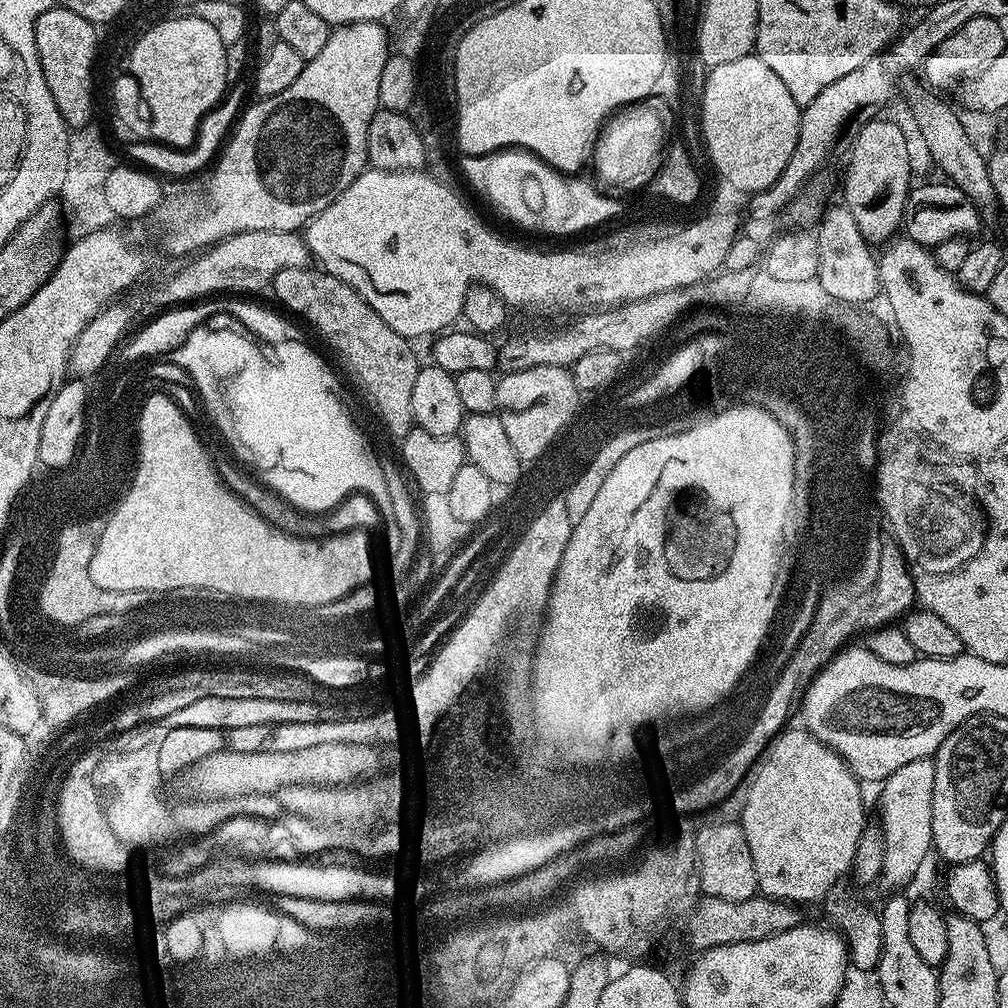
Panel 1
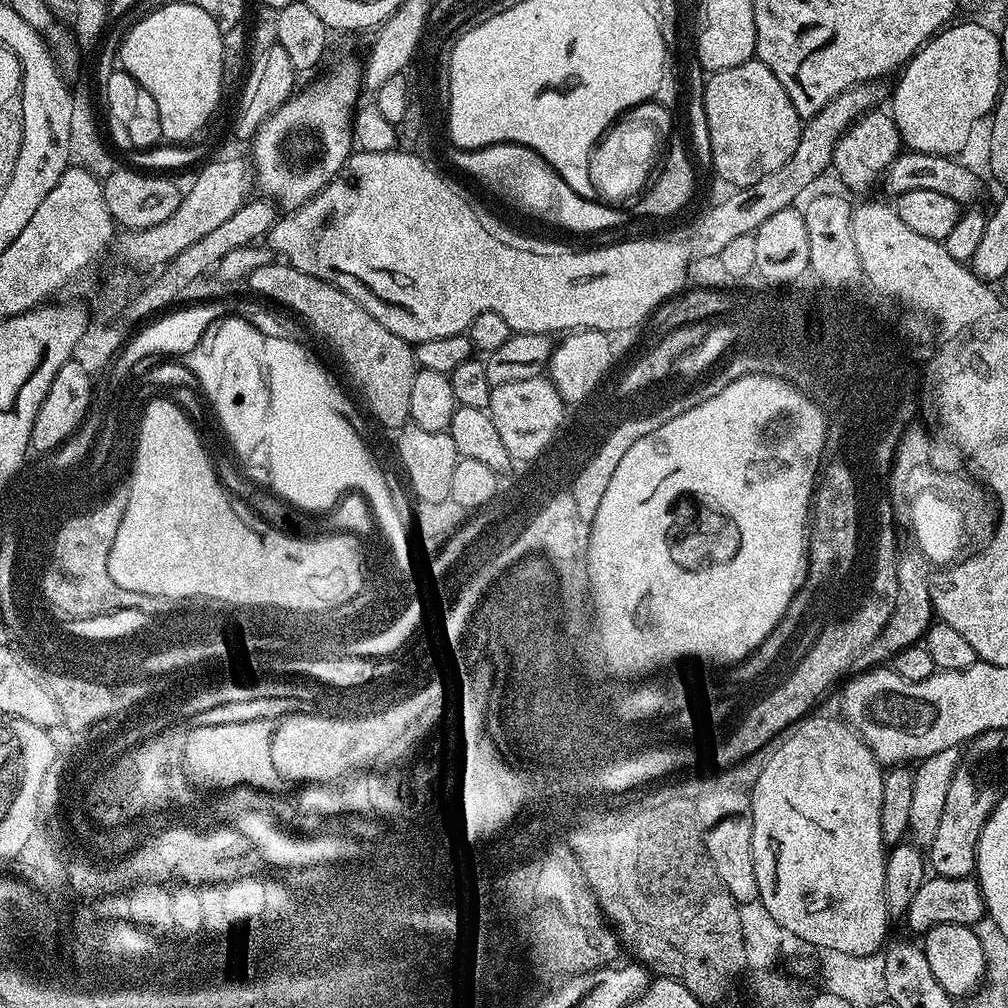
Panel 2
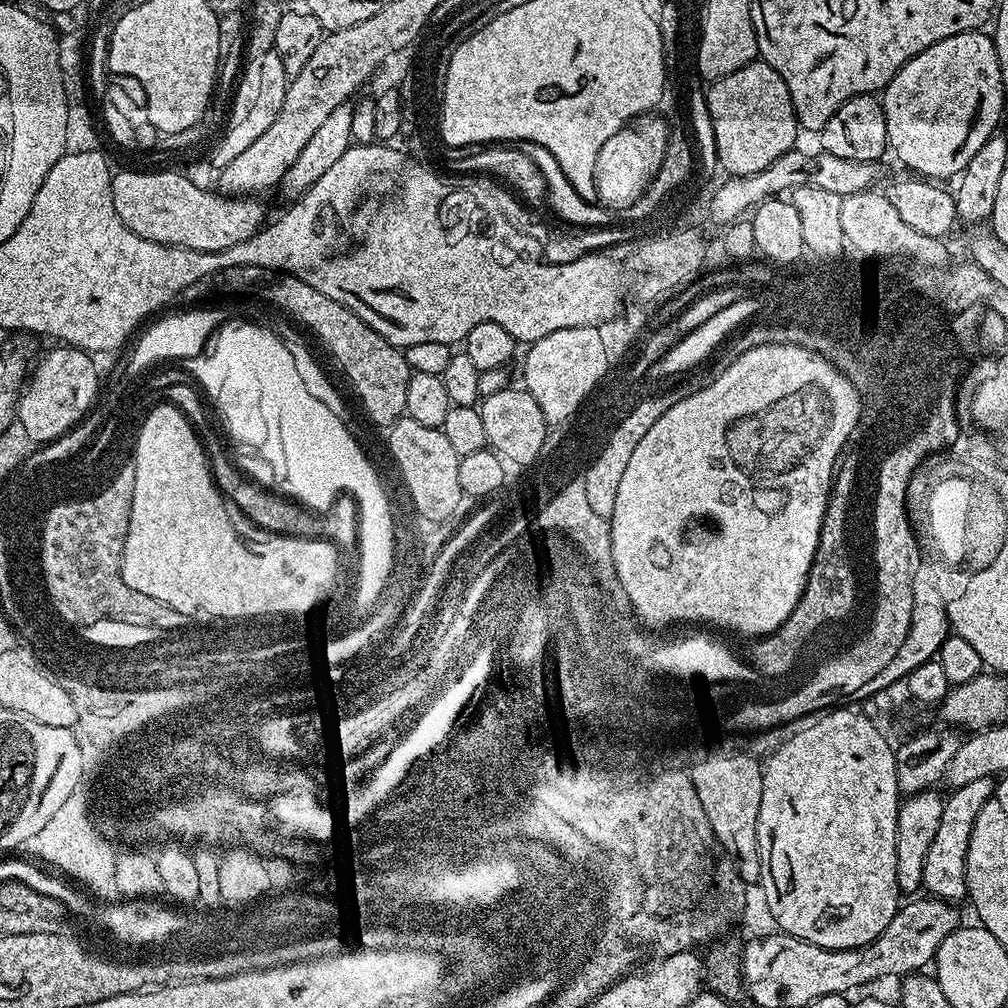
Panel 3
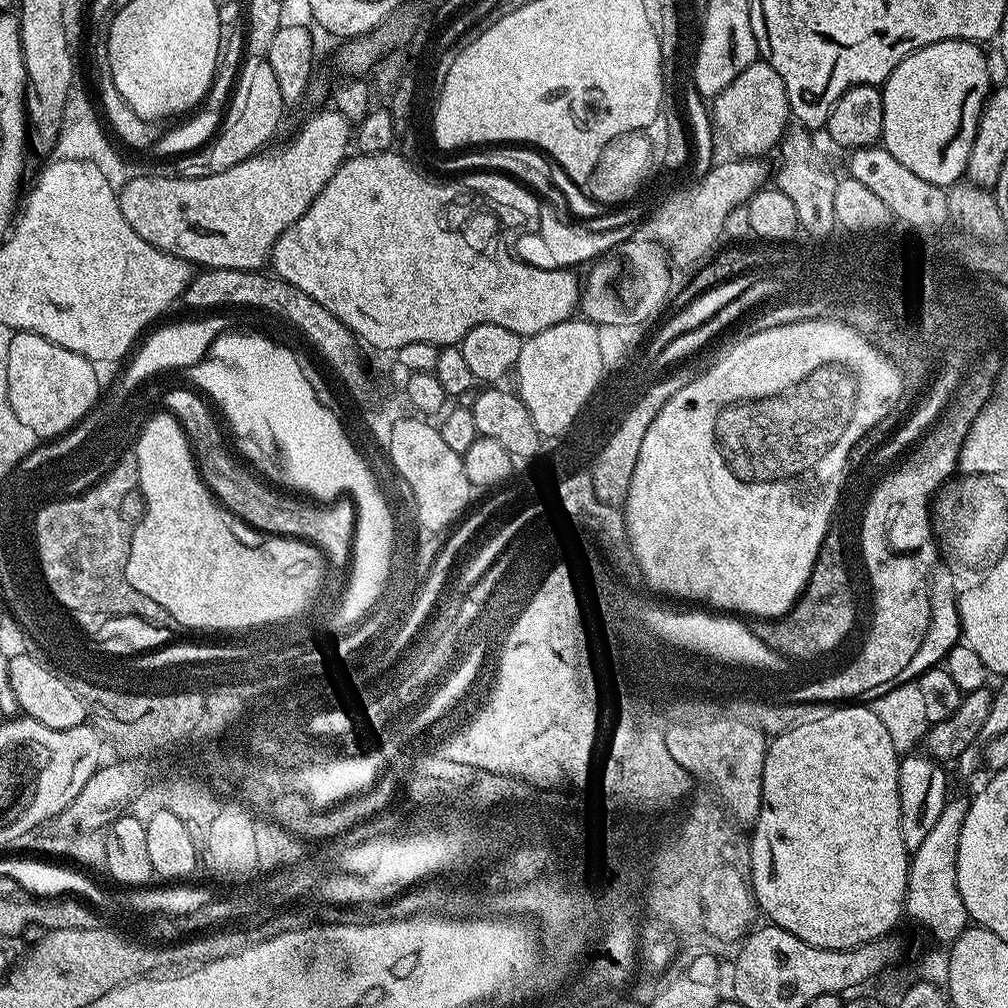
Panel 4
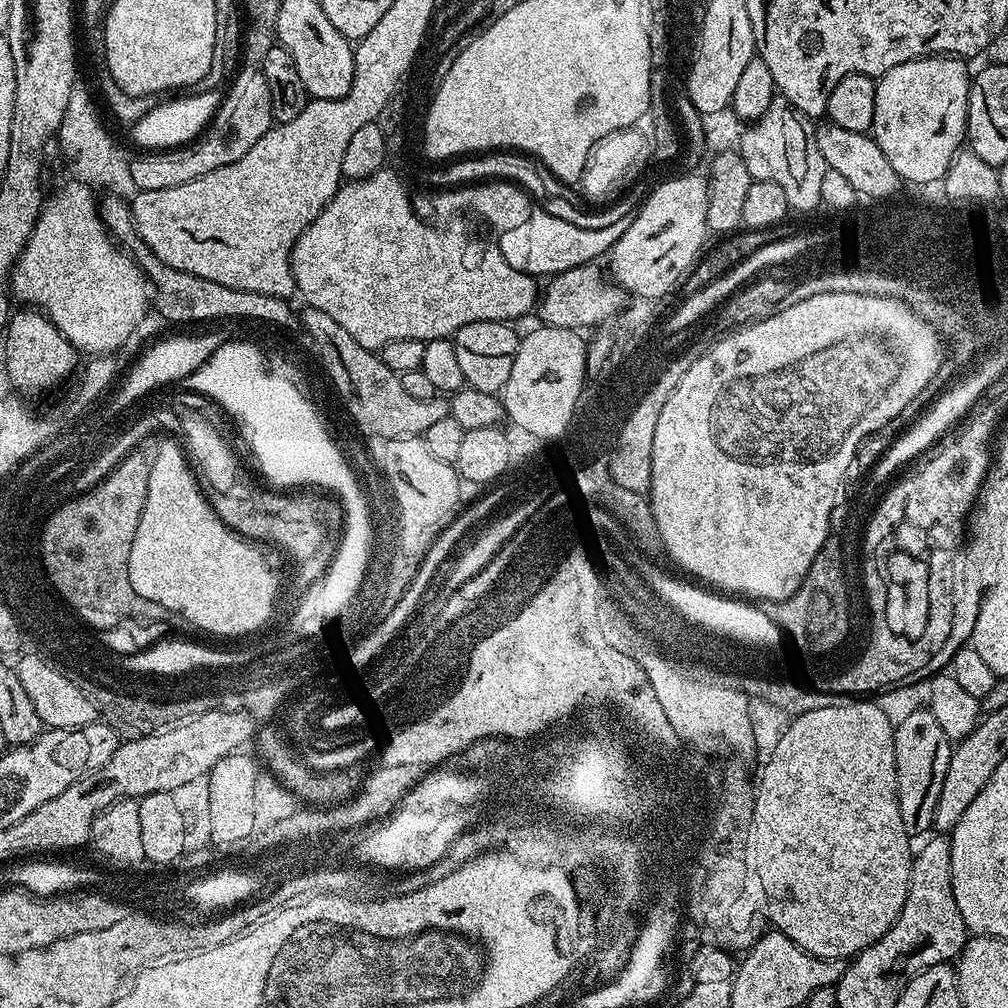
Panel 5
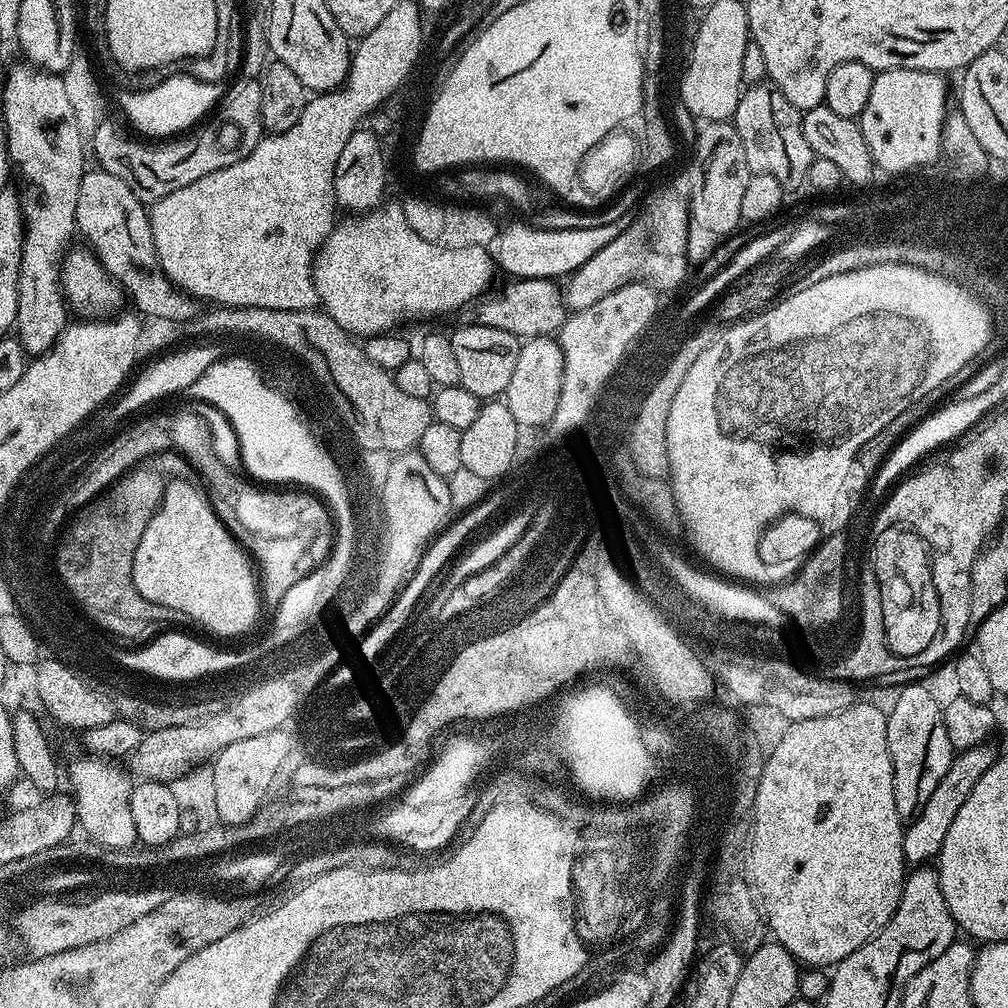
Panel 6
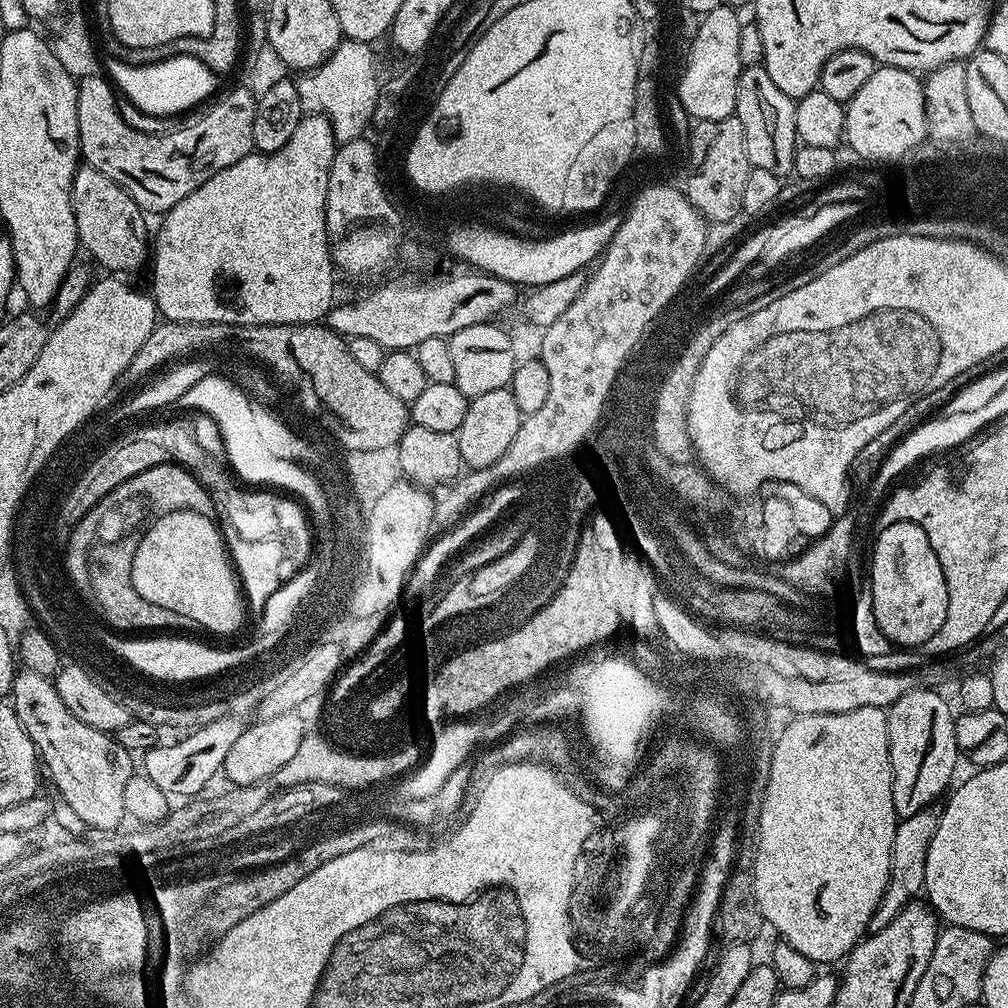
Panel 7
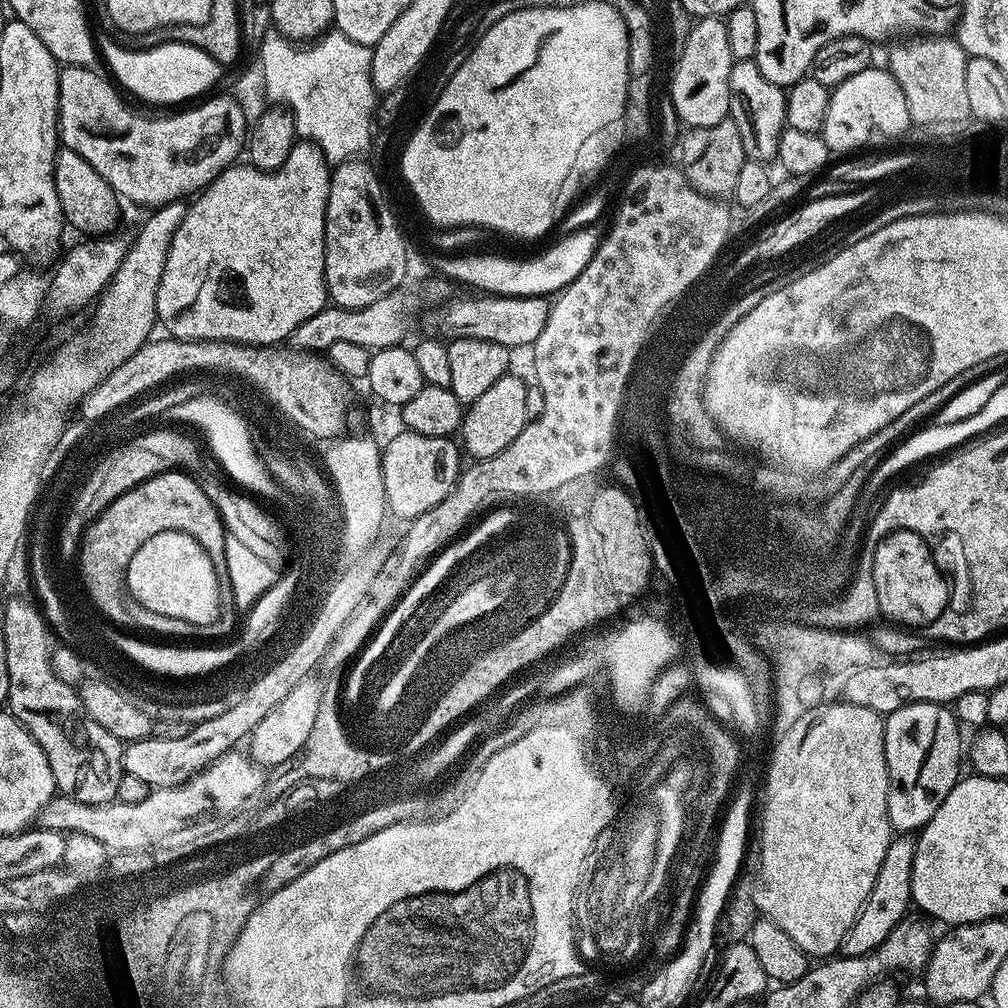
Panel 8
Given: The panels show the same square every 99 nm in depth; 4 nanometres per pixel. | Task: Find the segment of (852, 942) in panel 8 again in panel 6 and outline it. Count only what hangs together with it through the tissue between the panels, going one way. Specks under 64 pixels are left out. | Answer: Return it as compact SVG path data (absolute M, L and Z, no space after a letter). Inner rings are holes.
M989 742L979 744L965 752L956 752L950 770L942 774L942 782L938 782L938 787L934 789L934 794L930 794L930 799L926 801L926 806L916 815L905 827L902 850L904 851L904 862L908 866L924 866L935 861L942 850L942 842L946 842L946 833L954 823L954 817L958 815L958 810L962 810L962 802L970 798L970 790L978 786L978 778L994 766L998 758L995 743Z

